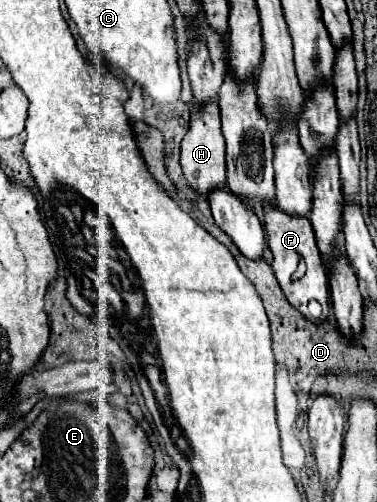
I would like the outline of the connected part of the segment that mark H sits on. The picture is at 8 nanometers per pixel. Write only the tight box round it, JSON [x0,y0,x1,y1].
[181,101,227,197]

